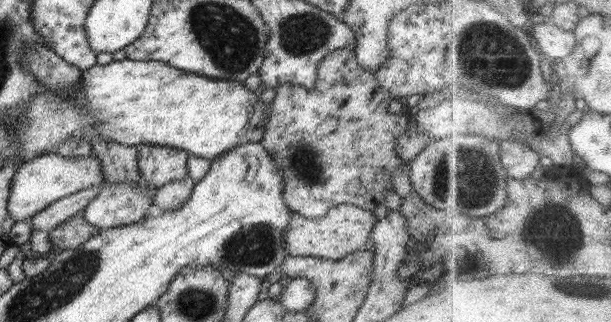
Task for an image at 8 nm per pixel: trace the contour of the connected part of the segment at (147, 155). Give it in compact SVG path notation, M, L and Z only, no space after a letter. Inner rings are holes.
M165 145L136 146L139 173L153 189L179 181L188 175L187 158L189 153L176 147Z

